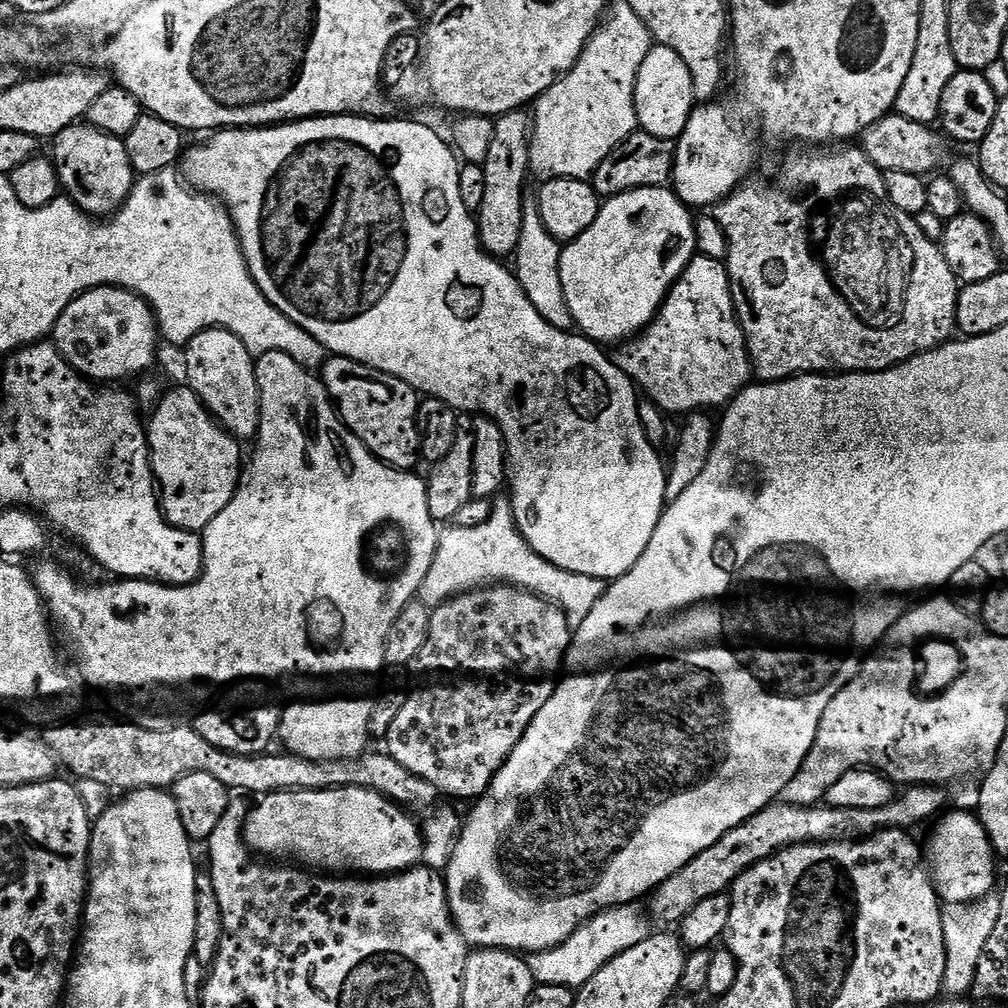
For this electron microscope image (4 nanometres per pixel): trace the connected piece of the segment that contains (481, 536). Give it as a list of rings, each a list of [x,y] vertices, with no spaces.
[[[497,511],[488,517],[485,524],[478,526],[449,526],[439,533],[436,552],[428,568],[423,569],[418,589],[419,603],[425,606],[441,604],[459,592],[477,586],[510,584],[525,588],[535,596],[542,596],[557,604],[568,618],[569,625],[575,626],[586,618],[586,614],[604,593],[605,581],[596,576],[567,572],[553,562],[542,558],[524,540],[524,535],[507,511]]]

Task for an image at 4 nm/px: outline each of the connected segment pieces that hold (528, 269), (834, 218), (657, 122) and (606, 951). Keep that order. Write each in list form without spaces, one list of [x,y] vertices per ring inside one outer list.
[[[534,202],[524,205],[524,217],[522,218],[522,234],[518,238],[518,246],[514,253],[514,275],[522,286],[526,298],[530,298],[530,306],[563,332],[573,331],[570,306],[566,306],[566,294],[562,294],[562,274],[560,273],[561,241],[555,240],[546,230],[546,226],[540,217],[540,208]]]
[[[840,146],[837,152],[832,150],[804,150],[792,152],[784,160],[776,184],[763,184],[755,178],[735,188],[729,196],[711,209],[710,214],[722,228],[722,234],[728,239],[726,269],[730,294],[738,322],[744,331],[748,343],[748,359],[752,361],[755,379],[760,382],[787,380],[801,374],[832,374],[837,370],[845,372],[878,372],[881,368],[893,368],[912,356],[929,352],[953,339],[956,327],[956,298],[958,281],[950,266],[944,260],[937,241],[926,238],[918,230],[915,216],[902,214],[886,194],[884,173],[864,153],[860,146]]]
[[[661,44],[653,46],[638,70],[634,86],[634,106],[639,127],[654,134],[654,138],[675,142],[686,130],[686,122],[696,103],[692,75],[683,58]]]
[[[639,903],[619,904],[616,908],[607,908],[605,912],[591,916],[585,924],[578,926],[578,930],[574,930],[574,934],[570,934],[570,938],[566,938],[566,942],[554,946],[550,950],[531,953],[527,957],[530,974],[534,974],[537,984],[566,986],[573,990],[581,988],[586,982],[590,982],[590,978],[594,978],[594,974],[598,974],[598,970],[602,970],[602,966],[606,966],[606,962],[618,958],[618,954],[626,954],[626,950],[630,950],[630,946],[638,946],[638,942],[642,942],[650,935],[649,917],[646,912],[646,917],[644,917],[644,912],[640,907]]]

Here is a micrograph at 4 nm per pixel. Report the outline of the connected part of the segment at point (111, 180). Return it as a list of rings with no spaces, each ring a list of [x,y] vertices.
[[[77,122],[59,132],[50,147],[50,159],[56,165],[63,195],[93,218],[108,218],[119,212],[134,183],[130,154],[126,154],[121,137],[106,134],[87,122]]]

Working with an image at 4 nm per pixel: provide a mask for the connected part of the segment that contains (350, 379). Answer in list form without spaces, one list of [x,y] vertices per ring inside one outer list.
[[[329,355],[322,369],[322,383],[328,398],[348,431],[390,468],[412,470],[421,457],[421,438],[416,426],[418,393],[406,382],[374,370],[345,356]]]

